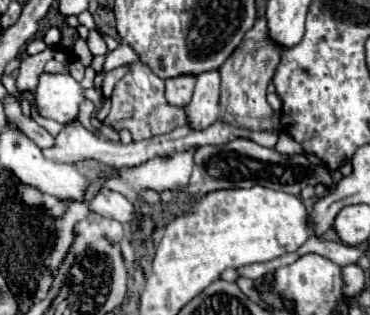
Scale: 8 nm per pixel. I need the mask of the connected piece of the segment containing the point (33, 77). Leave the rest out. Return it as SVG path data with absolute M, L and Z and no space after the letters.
M47 46L47 49L43 53L37 53L37 55L31 55L27 57L25 61L21 61L21 67L19 67L19 77L17 77L17 89L23 93L23 91L31 91L35 95L35 87L37 87L37 81L39 81L39 75L43 73L43 67L45 67L47 61L53 57L53 53L56 53L55 46Z

